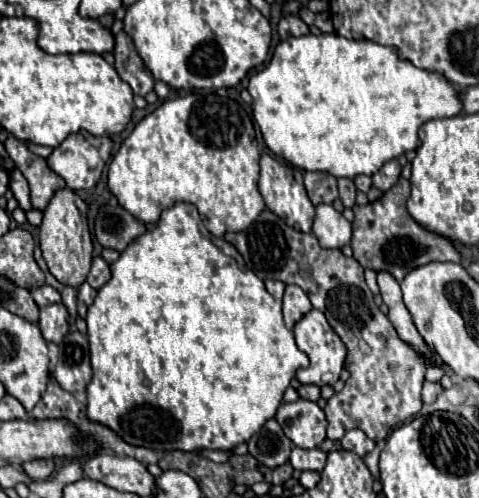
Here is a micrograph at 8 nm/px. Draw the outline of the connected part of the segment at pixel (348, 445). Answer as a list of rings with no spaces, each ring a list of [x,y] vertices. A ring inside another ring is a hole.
[[[348,430],[340,440],[340,446],[358,456],[366,456],[374,448],[374,442],[362,430]]]

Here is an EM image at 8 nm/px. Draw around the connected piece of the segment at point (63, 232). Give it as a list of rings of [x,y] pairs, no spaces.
[[[60,188],[50,198],[44,218],[40,224],[40,250],[48,264],[48,270],[62,282],[70,286],[80,286],[88,272],[92,260],[92,236],[88,226],[88,204],[70,188]]]

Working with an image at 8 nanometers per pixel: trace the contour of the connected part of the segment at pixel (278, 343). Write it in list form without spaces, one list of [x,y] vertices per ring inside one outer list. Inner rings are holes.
[[[180,202],[164,210],[158,226],[146,232],[144,236],[140,236],[140,240],[134,240],[120,254],[120,258],[110,264],[110,268],[112,268],[112,278],[98,290],[98,296],[86,314],[88,340],[90,340],[90,362],[94,370],[92,380],[86,388],[88,420],[108,426],[124,442],[132,446],[152,448],[158,452],[174,452],[174,450],[202,452],[202,450],[234,450],[238,444],[248,442],[264,426],[266,420],[276,416],[282,396],[286,388],[290,386],[290,380],[294,378],[296,370],[306,368],[310,364],[308,356],[296,346],[292,330],[284,326],[282,304],[266,292],[264,282],[244,264],[236,248],[232,248],[226,240],[216,238],[206,230],[196,206]]]

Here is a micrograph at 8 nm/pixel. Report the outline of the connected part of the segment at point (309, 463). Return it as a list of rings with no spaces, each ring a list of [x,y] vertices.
[[[292,448],[290,464],[294,466],[294,470],[300,470],[300,472],[304,472],[304,470],[322,472],[322,468],[326,464],[326,452],[322,452],[320,448],[312,448],[312,450]]]

